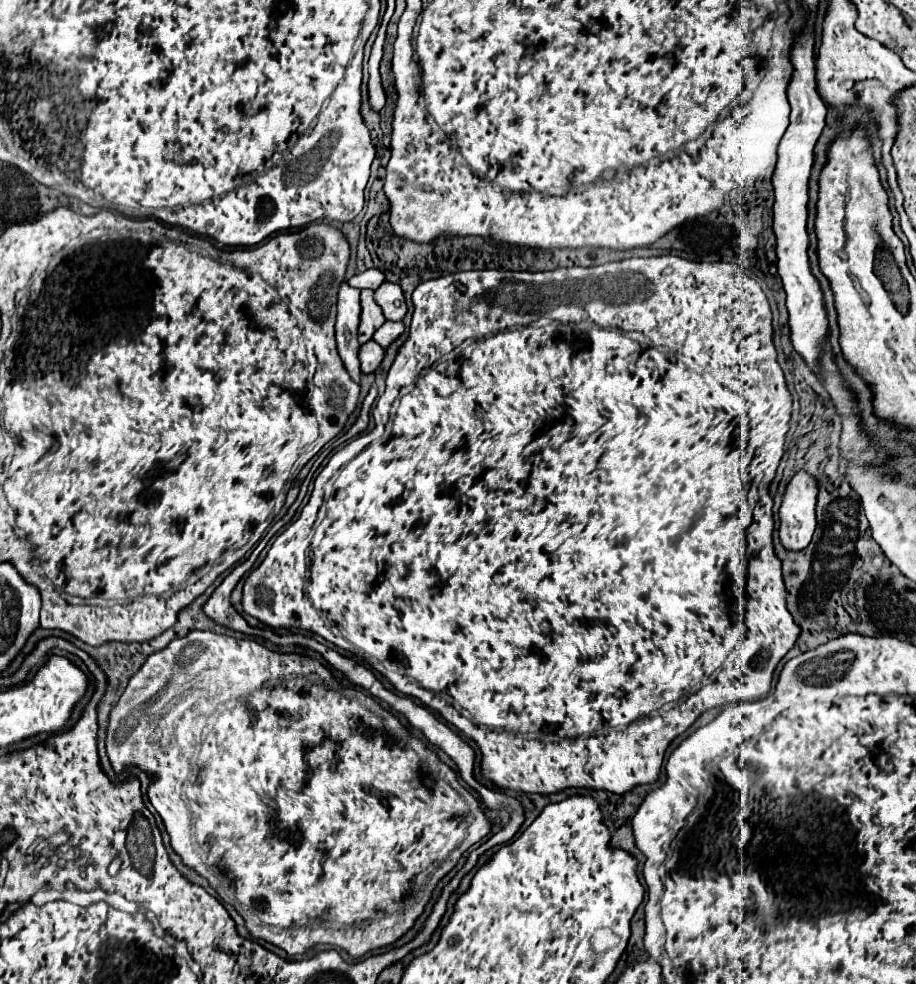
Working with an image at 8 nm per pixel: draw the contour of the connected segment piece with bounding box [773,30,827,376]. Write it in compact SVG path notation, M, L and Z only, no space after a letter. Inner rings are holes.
M805 30L805 34L795 40L793 52L793 78L789 84L789 104L791 104L791 124L779 144L779 160L773 174L773 188L775 188L775 222L773 232L777 236L777 268L787 292L787 310L789 310L789 326L791 326L791 340L795 350L811 364L811 370L819 376L819 366L815 364L815 356L819 354L819 342L827 334L827 314L823 308L823 294L821 288L811 274L807 248L807 184L813 168L813 150L815 144L825 128L825 104L819 100L815 92L815 56L813 56L813 34Z

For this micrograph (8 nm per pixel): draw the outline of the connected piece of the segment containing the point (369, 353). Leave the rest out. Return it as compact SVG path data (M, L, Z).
M367 340L359 348L359 360L361 360L363 372L373 372L383 360L383 348L379 348L379 344L375 340Z

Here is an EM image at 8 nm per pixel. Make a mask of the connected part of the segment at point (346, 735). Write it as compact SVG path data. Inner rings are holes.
M195 630L185 638L173 640L167 648L151 654L139 668L139 672L129 680L121 700L111 710L107 728L107 754L115 766L115 772L121 772L125 766L135 764L153 774L155 780L149 786L147 796L165 822L173 850L187 866L205 876L225 902L235 906L235 910L245 918L245 924L253 938L263 938L283 948L291 956L303 954L315 944L341 946L353 958L373 948L389 946L391 942L401 938L421 916L425 904L431 898L433 886L455 866L457 858L471 844L489 834L489 822L480 800L467 792L459 784L457 774L431 750L427 750L423 742L413 738L389 710L373 702L369 694L353 688L343 688L317 660L297 654L279 654L249 638L235 640L229 636ZM467 808L475 809L473 820L479 822L468 826L468 837L459 847L459 840L467 836ZM441 864L443 872L435 872ZM393 904L401 908L391 910Z

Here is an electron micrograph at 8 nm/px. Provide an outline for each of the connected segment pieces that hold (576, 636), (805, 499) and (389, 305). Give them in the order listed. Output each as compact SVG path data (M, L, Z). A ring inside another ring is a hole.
M665 254L665 256L651 256L651 258L627 258L621 262L609 262L609 264L587 266L587 268L585 266L555 268L547 272L473 270L473 272L447 274L447 276L419 284L419 288L415 288L413 292L413 306L415 306L415 312L413 312L409 336L399 348L395 362L389 368L383 396L379 398L379 402L371 412L375 420L375 428L349 441L349 444L334 453L315 478L309 503L303 508L300 517L287 526L279 538L273 542L261 566L255 568L245 578L243 596L241 596L245 614L257 618L261 624L273 630L285 628L285 630L303 630L303 632L319 634L321 638L325 638L327 642L343 650L347 650L345 640L349 640L351 647L347 651L364 658L370 666L381 672L399 692L421 700L425 706L433 708L433 712L439 712L447 722L451 722L451 726L455 726L461 734L471 738L481 750L481 776L487 782L495 784L497 788L517 790L517 792L541 792L541 794L553 794L565 788L597 788L597 790L609 790L609 792L621 794L621 792L633 790L639 784L655 782L659 778L667 746L679 734L683 734L705 710L715 708L715 706L727 706L733 702L753 702L753 700L763 698L769 692L777 664L793 648L801 632L791 612L787 610L787 600L785 600L787 590L783 582L781 560L777 558L775 548L773 548L774 502L769 494L769 484L773 481L777 464L784 454L785 438L791 419L791 394L787 390L783 370L777 364L777 352L773 346L771 310L769 310L765 292L753 278L743 274L743 268L735 262L691 262L679 256ZM743 590L747 595L744 619L741 614L743 612L743 606L741 606ZM739 622L747 624L745 638L737 630Z
M799 470L787 484L779 510L779 536L785 548L803 550L811 542L811 536L817 528L817 496L819 482L807 470Z
M383 282L375 290L375 302L381 306L387 320L403 320L407 312L403 290L393 282Z

